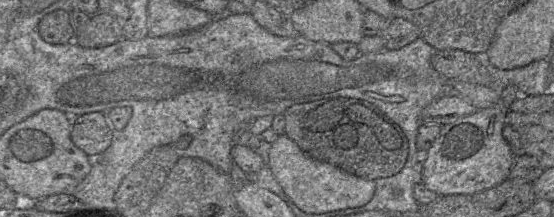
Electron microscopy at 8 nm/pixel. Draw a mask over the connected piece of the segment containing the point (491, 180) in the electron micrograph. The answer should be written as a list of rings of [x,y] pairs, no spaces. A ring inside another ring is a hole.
[[[508,85],[499,90],[498,102],[485,109],[441,126],[440,133],[427,150],[422,168],[422,183],[439,196],[472,196],[493,188],[509,178],[516,154],[502,136],[510,105],[520,97],[519,90]]]

